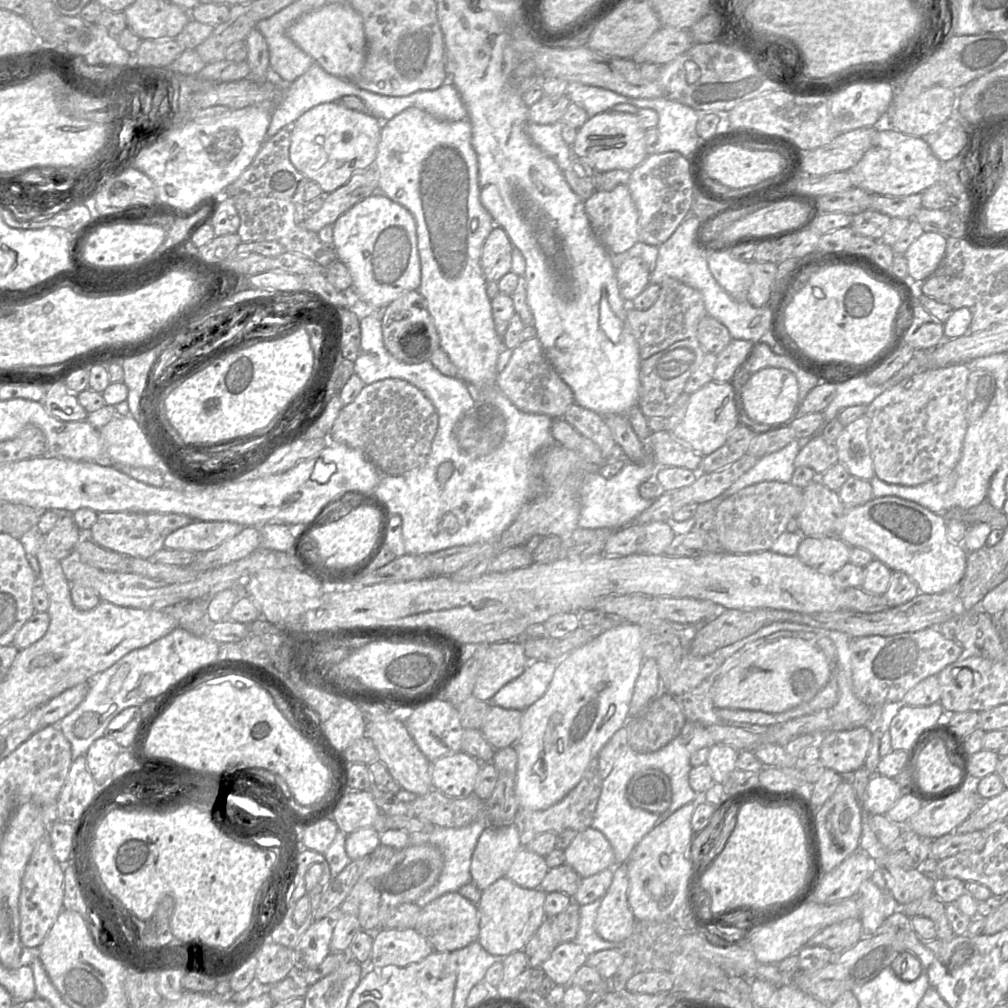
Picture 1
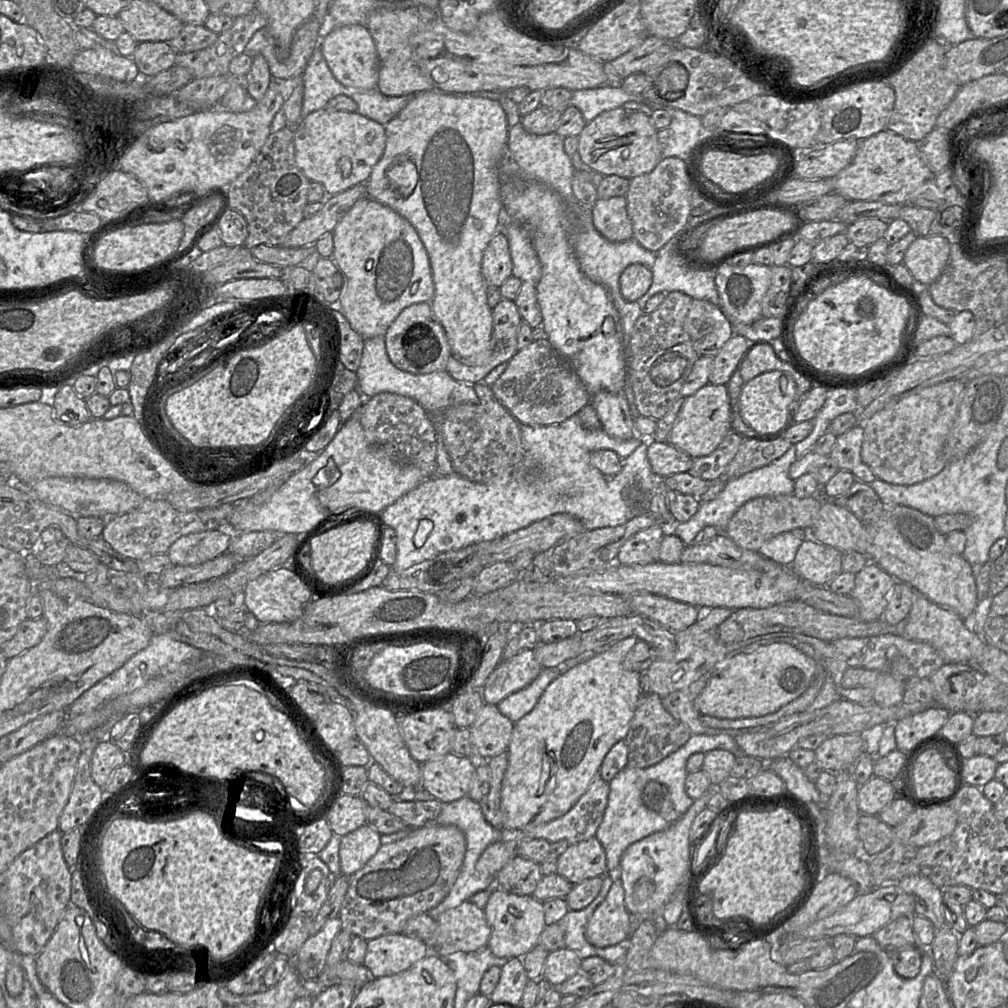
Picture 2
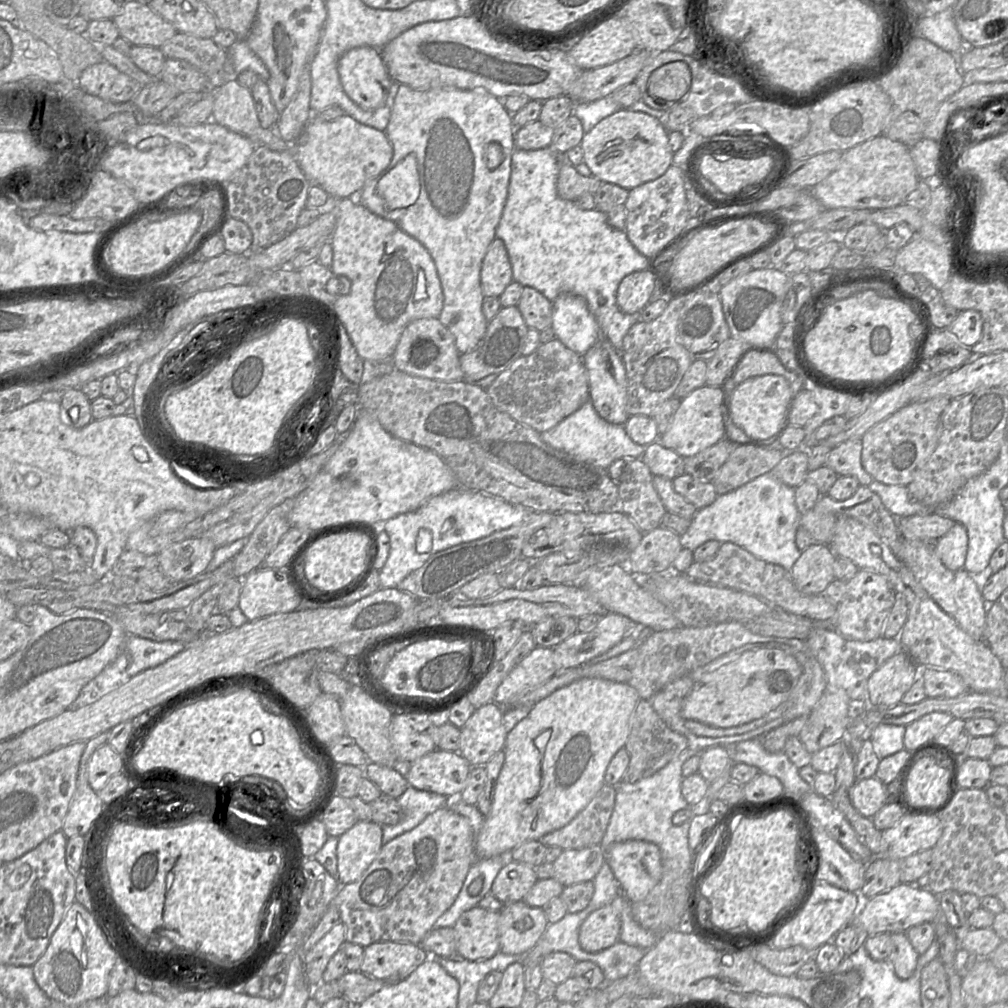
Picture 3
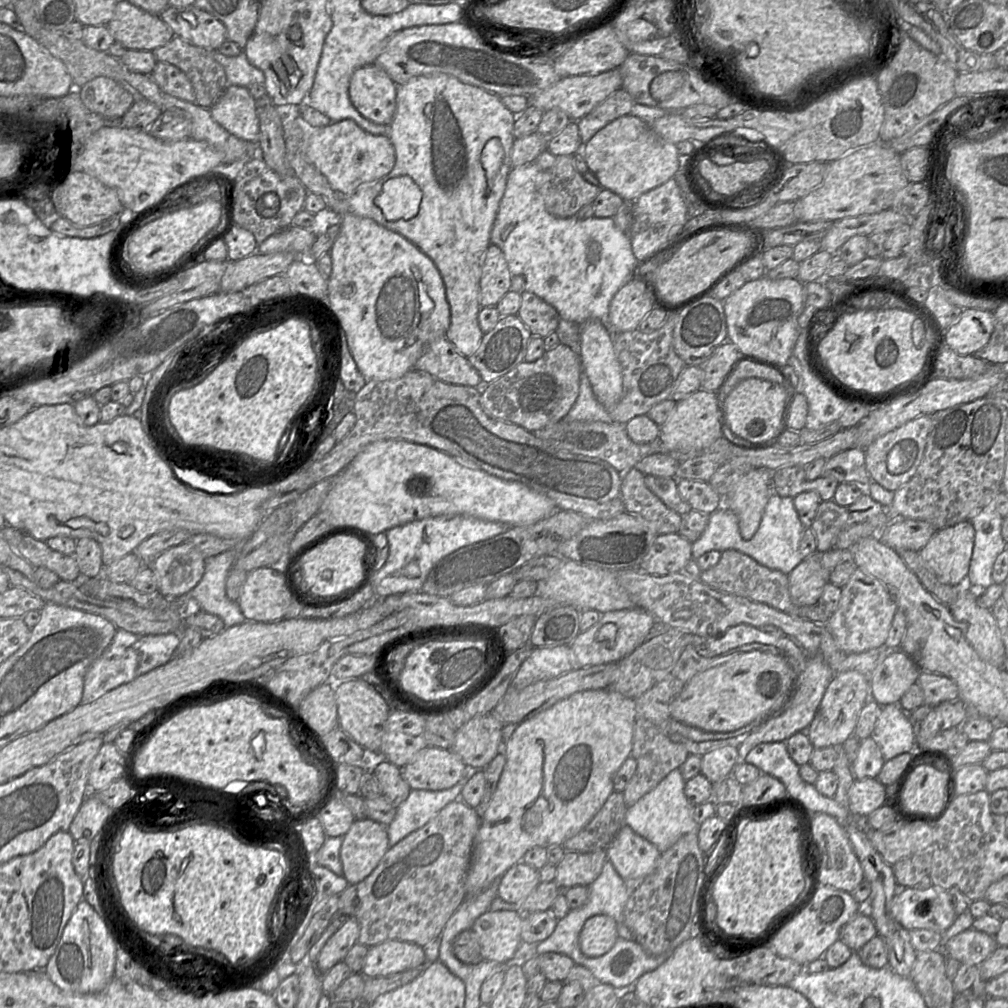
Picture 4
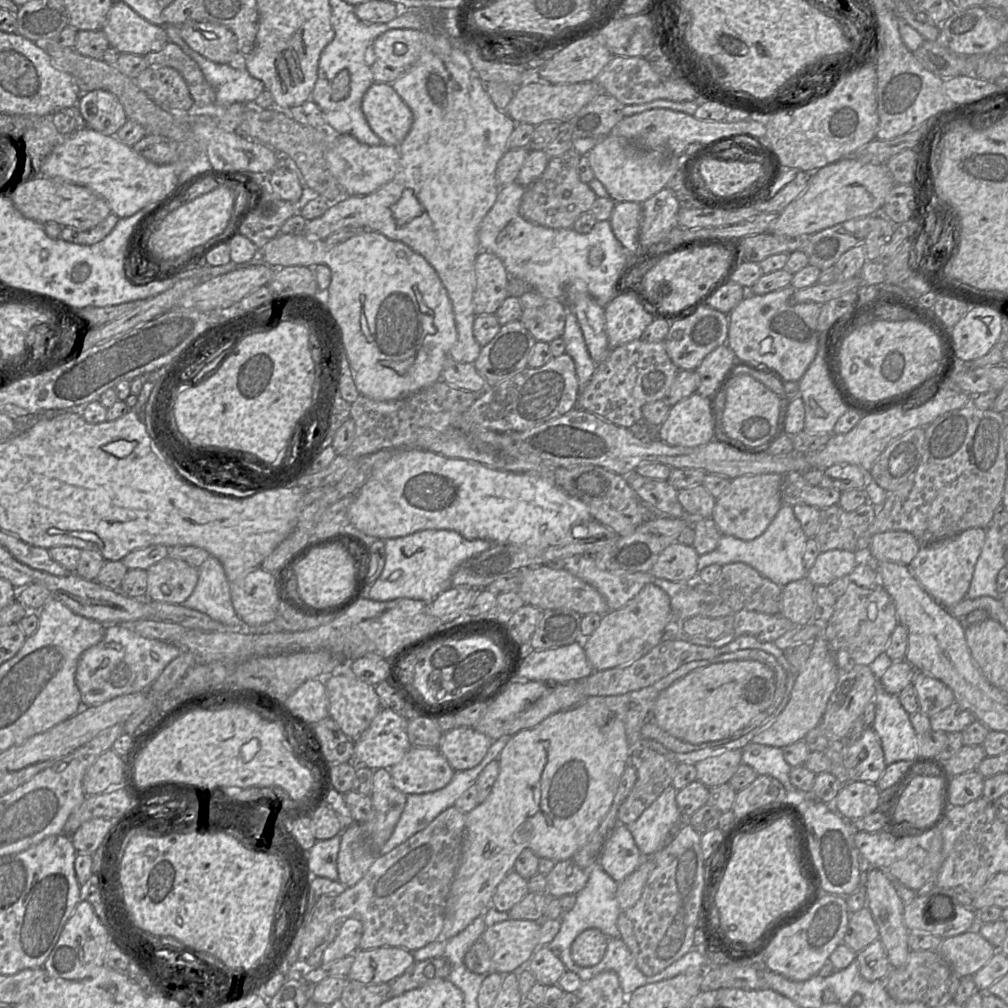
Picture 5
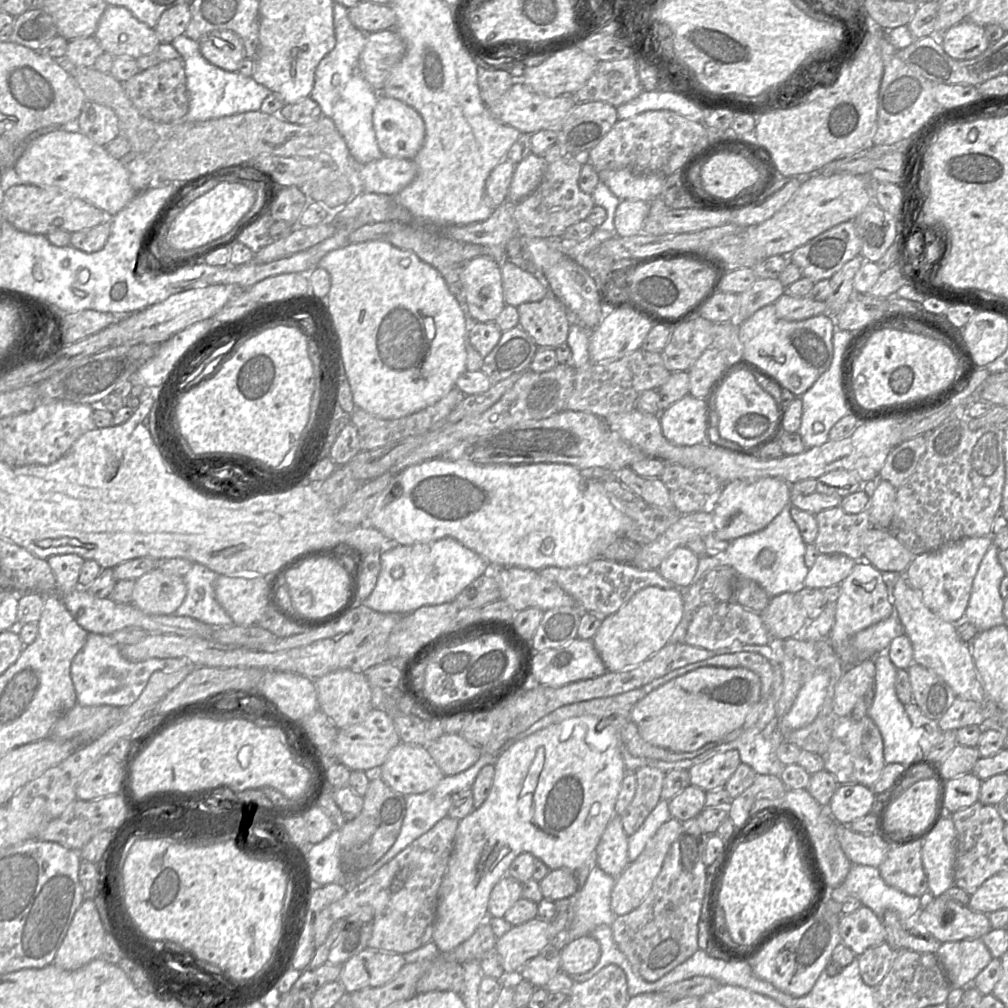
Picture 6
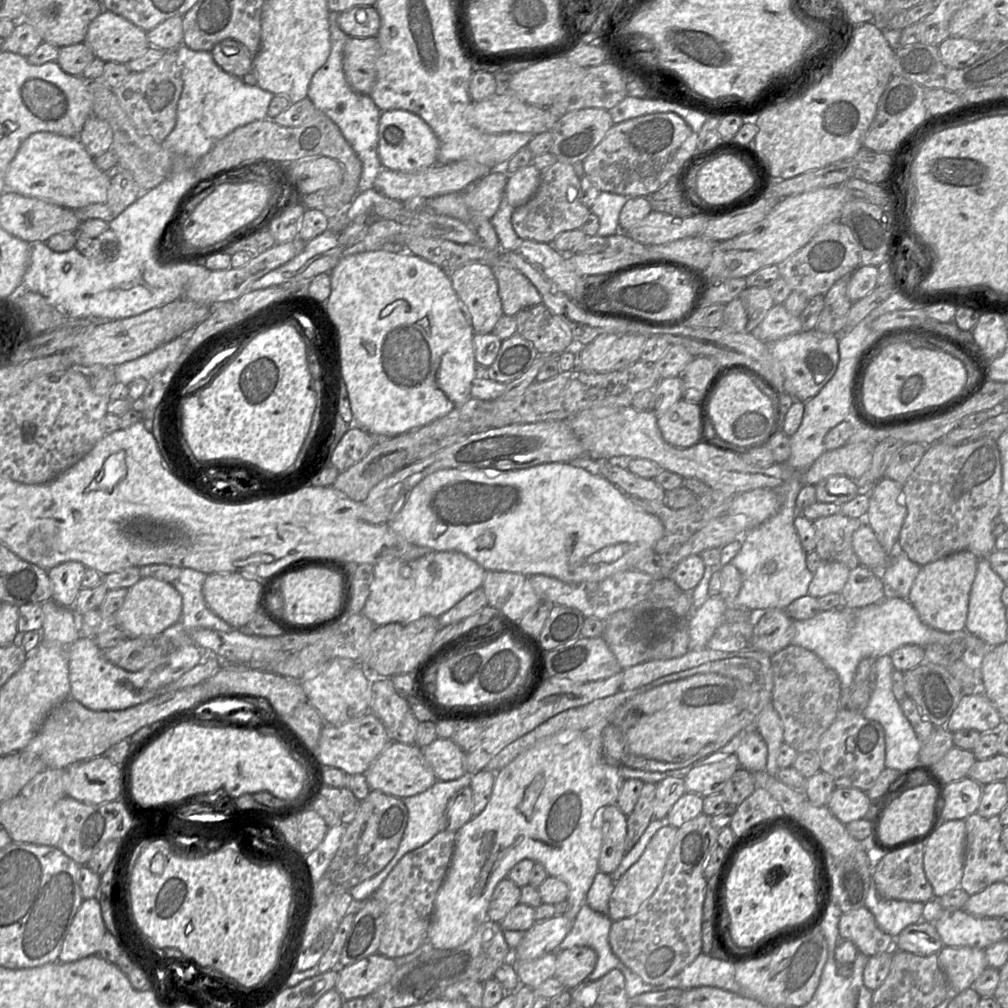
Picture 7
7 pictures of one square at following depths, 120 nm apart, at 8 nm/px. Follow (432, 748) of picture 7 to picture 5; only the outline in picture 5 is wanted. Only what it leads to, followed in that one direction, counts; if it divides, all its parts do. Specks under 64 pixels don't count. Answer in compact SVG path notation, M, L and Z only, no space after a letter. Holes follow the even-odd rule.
M460 726L443 733L437 748L454 771L463 771L477 766L492 742L475 728Z

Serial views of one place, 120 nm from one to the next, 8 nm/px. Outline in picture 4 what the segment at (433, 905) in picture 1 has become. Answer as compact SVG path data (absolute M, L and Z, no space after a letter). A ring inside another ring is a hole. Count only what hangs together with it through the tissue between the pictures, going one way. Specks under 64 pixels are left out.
M487 911L473 923L483 960L506 963L521 947L524 915L519 911Z

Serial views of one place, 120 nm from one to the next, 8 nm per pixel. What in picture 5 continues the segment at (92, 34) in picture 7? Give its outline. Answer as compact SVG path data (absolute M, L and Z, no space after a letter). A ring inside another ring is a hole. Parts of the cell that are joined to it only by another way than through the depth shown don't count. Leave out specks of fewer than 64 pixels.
M115 2L102 28L110 47L121 54L145 55L162 50L169 42L164 26L154 25L124 2Z

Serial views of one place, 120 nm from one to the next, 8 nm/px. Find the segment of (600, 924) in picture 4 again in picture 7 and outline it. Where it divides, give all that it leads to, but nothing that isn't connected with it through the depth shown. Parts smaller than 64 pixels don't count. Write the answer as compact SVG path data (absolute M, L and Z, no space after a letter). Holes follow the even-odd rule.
M575 946L556 953L554 977L565 987L573 990L588 981L597 963L597 953L587 946Z

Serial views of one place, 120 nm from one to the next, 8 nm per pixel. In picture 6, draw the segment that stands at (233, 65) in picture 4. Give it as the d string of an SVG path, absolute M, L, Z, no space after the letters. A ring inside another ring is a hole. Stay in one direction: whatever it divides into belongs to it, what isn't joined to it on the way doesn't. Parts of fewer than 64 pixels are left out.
M185 34L176 37L171 44L179 52L186 75L186 87L189 97L188 112L184 120L195 122L220 118L249 111L260 110L263 100L271 91L257 83L252 77L239 72L226 71L208 62L200 52L199 42Z

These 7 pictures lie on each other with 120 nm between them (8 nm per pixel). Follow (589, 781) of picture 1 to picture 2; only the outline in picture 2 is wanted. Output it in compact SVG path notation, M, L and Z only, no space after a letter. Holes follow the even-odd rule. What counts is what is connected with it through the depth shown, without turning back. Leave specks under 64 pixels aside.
M595 774L587 790L563 816L526 829L523 838L544 839L550 843L566 840L570 845L595 836L608 803L609 784Z

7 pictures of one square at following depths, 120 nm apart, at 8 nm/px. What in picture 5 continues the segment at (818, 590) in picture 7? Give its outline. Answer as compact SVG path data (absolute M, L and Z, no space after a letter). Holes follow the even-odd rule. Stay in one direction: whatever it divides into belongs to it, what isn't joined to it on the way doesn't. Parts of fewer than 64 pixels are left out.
M830 550L819 553L806 577L815 586L829 586L835 580L848 576L856 566L855 552Z

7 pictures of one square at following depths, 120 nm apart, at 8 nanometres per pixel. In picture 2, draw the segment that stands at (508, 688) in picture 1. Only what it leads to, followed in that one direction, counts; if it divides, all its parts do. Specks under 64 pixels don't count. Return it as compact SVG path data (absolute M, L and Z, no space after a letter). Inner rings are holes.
M543 668L537 678L525 688L514 692L497 704L502 715L513 723L528 714L537 704L547 686L558 676L557 668Z

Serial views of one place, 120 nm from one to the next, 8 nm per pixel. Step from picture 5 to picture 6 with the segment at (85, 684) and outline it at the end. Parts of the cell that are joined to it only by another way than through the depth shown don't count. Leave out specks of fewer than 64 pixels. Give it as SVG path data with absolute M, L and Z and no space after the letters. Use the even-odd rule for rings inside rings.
M88 633L84 647L77 653L71 663L71 679L79 705L110 705L127 708L141 695L154 672L173 673L190 664L185 657L150 658L133 663L127 661L121 655L120 648L121 646L114 643L110 636Z

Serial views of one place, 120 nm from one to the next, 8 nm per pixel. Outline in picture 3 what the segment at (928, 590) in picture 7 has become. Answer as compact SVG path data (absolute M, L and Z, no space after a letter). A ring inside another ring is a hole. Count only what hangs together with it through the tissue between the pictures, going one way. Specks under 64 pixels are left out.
M955 523L934 542L934 547L945 567L952 571L963 569L968 551L967 529L962 524Z

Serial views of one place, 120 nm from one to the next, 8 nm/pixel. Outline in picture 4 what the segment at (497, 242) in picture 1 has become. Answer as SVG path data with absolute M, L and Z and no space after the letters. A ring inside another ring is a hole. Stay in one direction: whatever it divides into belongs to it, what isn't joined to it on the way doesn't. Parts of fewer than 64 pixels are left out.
M490 244L483 260L479 303L481 307L496 306L510 291L512 276L502 250Z

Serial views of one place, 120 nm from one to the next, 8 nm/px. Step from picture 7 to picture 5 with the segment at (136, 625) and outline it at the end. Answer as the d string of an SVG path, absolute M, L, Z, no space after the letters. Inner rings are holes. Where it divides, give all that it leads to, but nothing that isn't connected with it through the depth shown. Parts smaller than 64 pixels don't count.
M170 557L149 567L147 574L146 598L156 602L183 604L198 582L198 568Z

